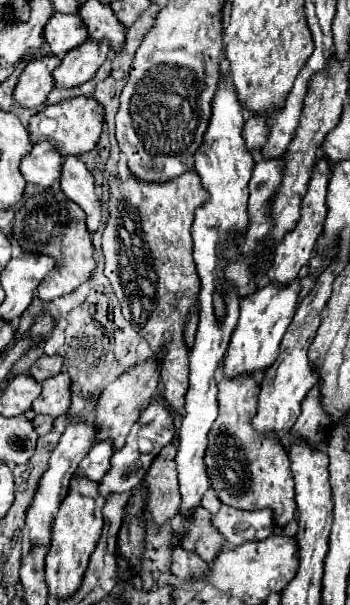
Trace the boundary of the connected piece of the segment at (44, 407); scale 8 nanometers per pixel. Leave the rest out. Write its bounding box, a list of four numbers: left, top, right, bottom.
[32,372,70,416]

